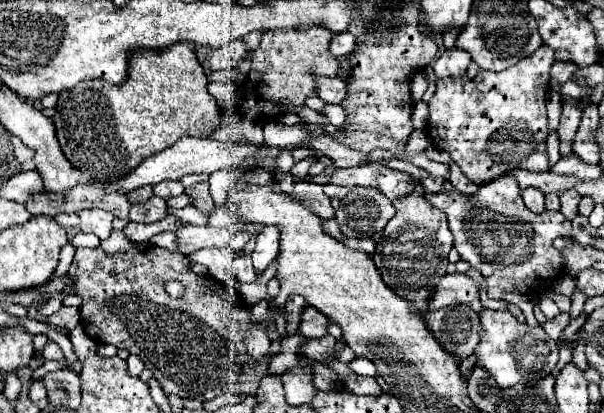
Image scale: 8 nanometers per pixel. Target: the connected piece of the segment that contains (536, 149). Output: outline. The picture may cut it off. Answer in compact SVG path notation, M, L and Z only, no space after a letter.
M541 44L531 56L523 58L515 66L503 72L481 70L477 78L441 78L437 80L437 92L429 102L429 124L427 132L435 148L445 150L453 162L459 164L463 174L473 184L485 184L509 170L525 168L531 172L547 172L549 158L547 158L547 114L545 114L545 96L549 90L549 70L555 62L555 54L549 46Z

